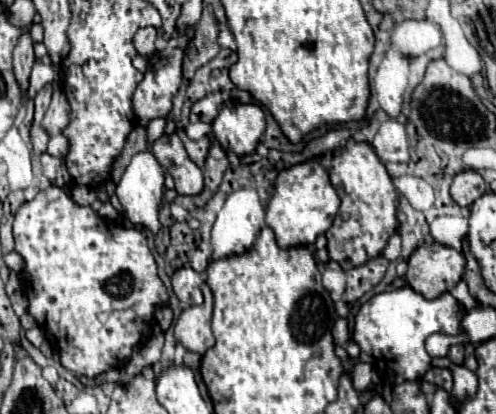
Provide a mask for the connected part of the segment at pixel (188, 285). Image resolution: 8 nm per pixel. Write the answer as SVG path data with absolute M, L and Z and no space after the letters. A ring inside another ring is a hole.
M192 268L176 270L172 276L172 288L182 308L188 308L192 304L202 304L204 300L200 292L200 276Z

